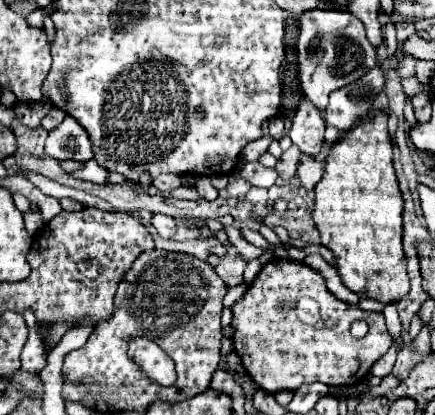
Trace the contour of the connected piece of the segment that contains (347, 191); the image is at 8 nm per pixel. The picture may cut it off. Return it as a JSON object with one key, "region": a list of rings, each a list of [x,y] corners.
{"region":[[[384,113],[346,131],[338,143],[330,145],[326,171],[314,187],[316,205],[312,211],[320,243],[334,253],[342,283],[358,297],[370,297],[384,305],[400,301],[410,291],[402,251],[404,203],[392,165],[392,151]]]}

